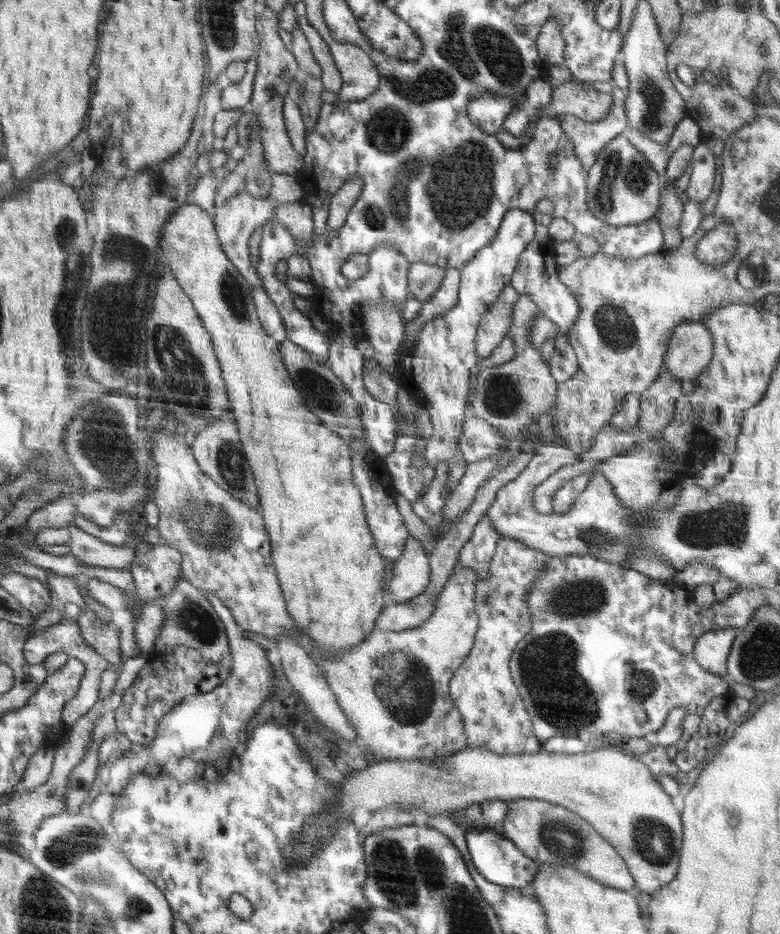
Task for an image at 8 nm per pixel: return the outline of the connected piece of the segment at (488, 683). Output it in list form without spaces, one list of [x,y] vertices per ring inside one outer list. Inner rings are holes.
[[[502,537],[491,558],[490,578],[476,583],[478,630],[472,650],[457,668],[449,684],[450,698],[460,712],[467,734],[465,747],[485,748],[507,755],[533,753],[542,748],[512,678],[509,660],[518,642],[532,630],[531,614],[525,600],[529,588],[544,571],[549,557],[522,541]]]

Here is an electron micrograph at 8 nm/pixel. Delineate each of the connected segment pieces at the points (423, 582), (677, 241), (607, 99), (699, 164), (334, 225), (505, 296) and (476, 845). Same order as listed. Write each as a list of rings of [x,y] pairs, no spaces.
[[[412,536],[400,558],[392,564],[389,591],[393,603],[402,603],[420,596],[432,580],[432,564],[424,547]]]
[[[664,192],[661,197],[661,206],[655,217],[662,231],[663,252],[676,251],[682,244],[683,237],[679,231],[682,213],[683,204],[675,192]]]
[[[570,77],[553,90],[550,105],[536,112],[536,115],[561,117],[574,115],[583,121],[596,120],[600,110],[611,110],[613,97],[611,94],[598,92],[592,87],[583,86],[578,78]]]
[[[698,143],[691,158],[692,172],[686,194],[698,202],[706,200],[713,189],[715,179],[715,158],[707,144]]]
[[[353,176],[345,182],[344,189],[336,193],[329,206],[329,230],[338,230],[343,227],[345,218],[352,204],[356,202],[364,181],[359,176]]]
[[[509,283],[480,320],[475,338],[475,351],[479,359],[489,357],[492,350],[509,334],[512,309],[518,299],[518,293]]]
[[[491,829],[466,831],[467,847],[474,866],[474,873],[499,886],[522,886],[524,890],[537,873],[538,864],[528,858],[511,840],[500,837]]]

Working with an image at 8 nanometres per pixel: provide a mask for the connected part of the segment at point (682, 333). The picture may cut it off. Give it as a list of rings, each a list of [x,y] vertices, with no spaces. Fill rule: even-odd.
[[[688,321],[674,327],[670,345],[662,359],[661,371],[669,370],[672,376],[681,380],[693,380],[698,373],[705,371],[713,355],[713,342],[710,331],[701,321]]]

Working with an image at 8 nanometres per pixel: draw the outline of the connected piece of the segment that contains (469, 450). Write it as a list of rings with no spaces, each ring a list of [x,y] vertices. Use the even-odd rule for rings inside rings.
[[[469,414],[463,424],[462,436],[458,438],[458,452],[467,464],[478,463],[490,459],[490,456],[500,455],[504,440],[508,439],[496,432],[487,420]]]

